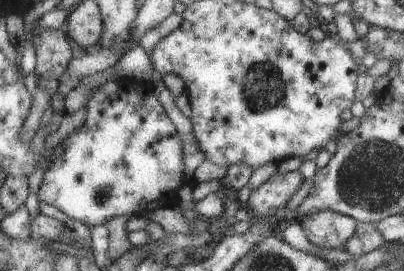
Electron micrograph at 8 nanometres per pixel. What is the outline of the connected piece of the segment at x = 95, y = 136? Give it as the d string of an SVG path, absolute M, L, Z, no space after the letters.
M123 79L105 82L92 92L85 106L87 112L84 123L66 136L62 157L54 161L44 173L42 185L37 192L40 201L56 206L89 228L104 225L114 216L162 208L176 198L176 190L184 184L182 144L174 124L158 100L157 85L153 82L148 85L149 96L138 94L142 90L134 80L126 82Z

